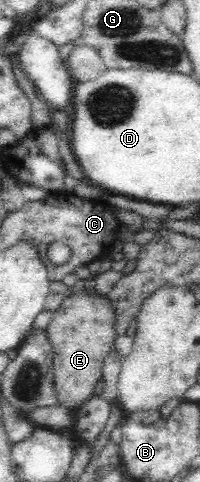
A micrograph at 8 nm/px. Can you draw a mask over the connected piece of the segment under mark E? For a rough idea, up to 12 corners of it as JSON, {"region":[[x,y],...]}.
{"region":[[71,294],[53,311],[51,386],[76,412],[118,336],[105,296]]}

